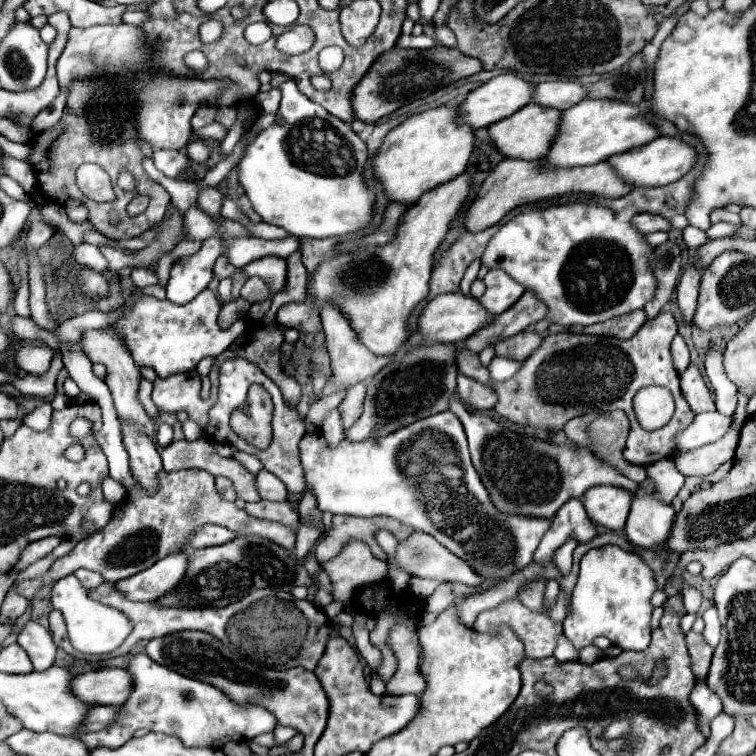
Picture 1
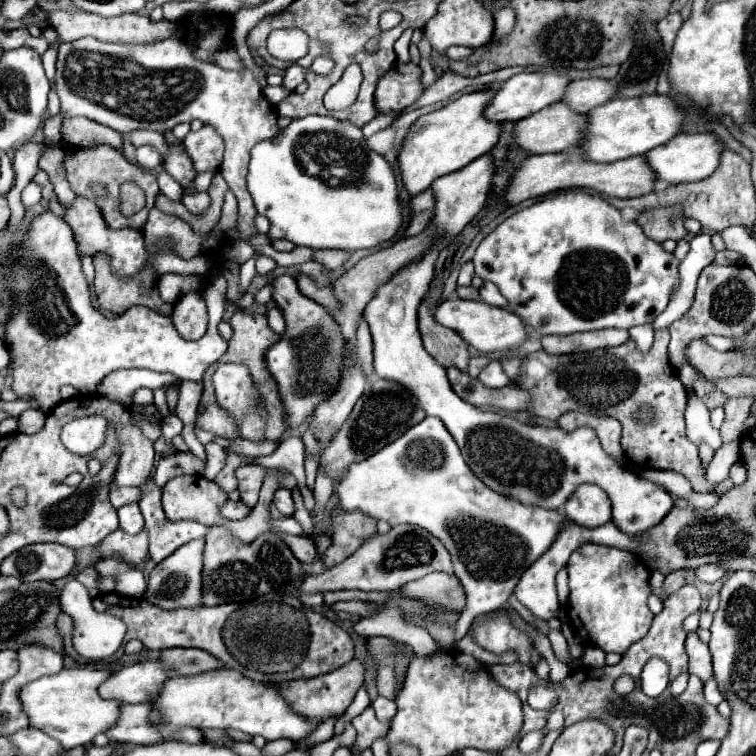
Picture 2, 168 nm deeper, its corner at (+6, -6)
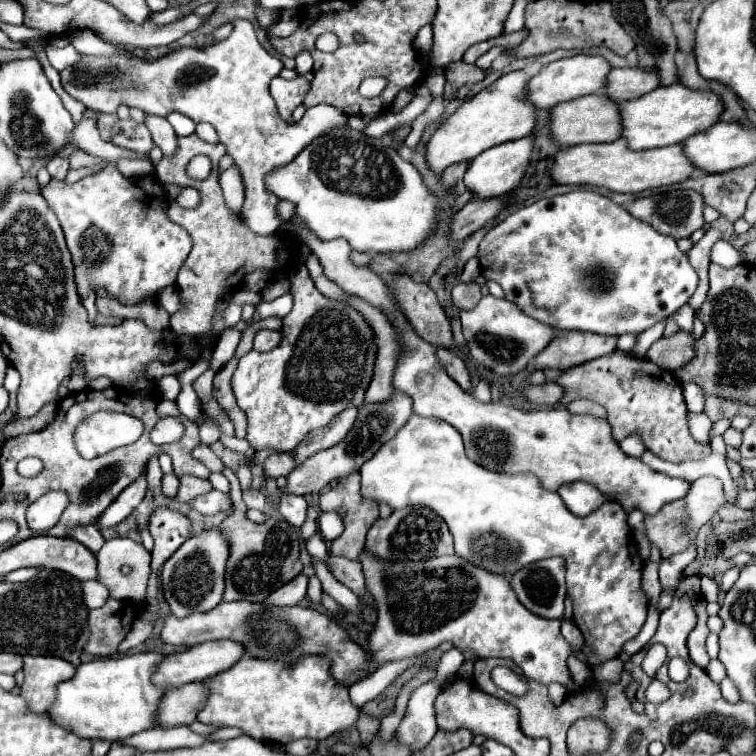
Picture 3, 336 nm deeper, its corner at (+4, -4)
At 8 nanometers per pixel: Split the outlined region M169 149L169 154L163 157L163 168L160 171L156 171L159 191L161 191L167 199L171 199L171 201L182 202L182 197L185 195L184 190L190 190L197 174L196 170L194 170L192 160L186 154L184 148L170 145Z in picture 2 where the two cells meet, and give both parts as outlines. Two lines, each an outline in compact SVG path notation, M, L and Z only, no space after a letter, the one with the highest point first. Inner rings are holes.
M169 146L170 152L163 157L163 170L166 170L184 190L190 190L197 177L192 160L180 146Z
M161 169L160 171L156 171L156 176L159 191L161 191L167 199L171 199L171 201L182 202L182 197L184 197L185 194L181 185L179 185L166 170Z

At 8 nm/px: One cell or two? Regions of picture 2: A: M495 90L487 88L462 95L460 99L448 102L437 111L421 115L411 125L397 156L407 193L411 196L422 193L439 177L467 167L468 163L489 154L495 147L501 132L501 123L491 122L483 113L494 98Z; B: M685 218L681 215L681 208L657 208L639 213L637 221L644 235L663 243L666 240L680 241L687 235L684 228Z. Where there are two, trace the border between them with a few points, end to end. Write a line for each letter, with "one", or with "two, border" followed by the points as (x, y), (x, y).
A: one
B: one

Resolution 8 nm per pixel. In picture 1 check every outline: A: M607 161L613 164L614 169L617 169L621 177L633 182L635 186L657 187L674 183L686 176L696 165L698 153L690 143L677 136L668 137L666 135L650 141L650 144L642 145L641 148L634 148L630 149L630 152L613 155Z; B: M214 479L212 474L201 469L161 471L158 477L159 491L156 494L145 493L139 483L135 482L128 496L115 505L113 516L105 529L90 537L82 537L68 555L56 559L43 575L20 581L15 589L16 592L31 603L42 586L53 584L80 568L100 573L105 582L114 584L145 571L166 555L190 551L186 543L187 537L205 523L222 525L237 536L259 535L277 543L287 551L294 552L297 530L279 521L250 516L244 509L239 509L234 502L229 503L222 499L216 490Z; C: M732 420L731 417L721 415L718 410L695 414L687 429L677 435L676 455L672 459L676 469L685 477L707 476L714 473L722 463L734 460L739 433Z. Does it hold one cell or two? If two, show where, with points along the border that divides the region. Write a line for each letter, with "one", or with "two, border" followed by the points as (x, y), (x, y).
A: one
B: one
C: two, border (732, 421), (724, 434), (715, 441), (676, 454)

